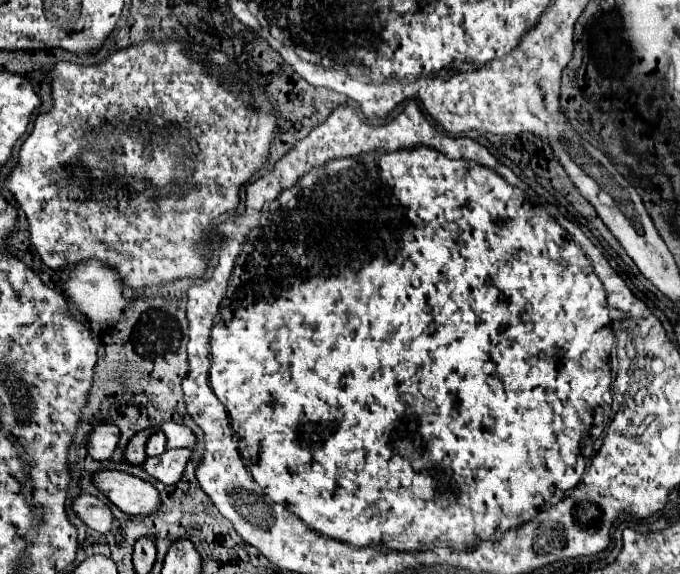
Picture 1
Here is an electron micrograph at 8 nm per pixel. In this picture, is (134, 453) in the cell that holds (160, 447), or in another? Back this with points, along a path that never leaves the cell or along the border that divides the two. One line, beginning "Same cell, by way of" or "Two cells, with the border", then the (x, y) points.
Two cells, with the border (147, 457), (146, 443), (148, 442), (148, 439), (155, 432), (157, 432), (157, 430), (160, 430)

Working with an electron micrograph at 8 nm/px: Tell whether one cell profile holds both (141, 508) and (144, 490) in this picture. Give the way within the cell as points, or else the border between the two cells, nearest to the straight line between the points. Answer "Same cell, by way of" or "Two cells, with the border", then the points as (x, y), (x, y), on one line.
Same cell, by way of (147, 499)

